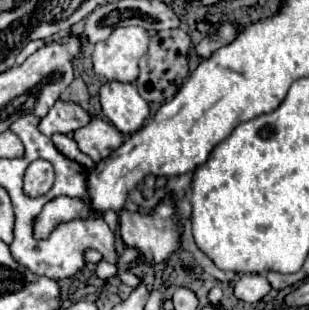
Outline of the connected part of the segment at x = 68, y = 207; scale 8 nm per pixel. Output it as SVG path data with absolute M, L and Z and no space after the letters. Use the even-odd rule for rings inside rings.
M58 197L54 201L50 201L44 211L40 213L40 217L36 219L36 237L44 239L48 237L48 233L62 221L70 221L74 217L86 217L86 203L80 199L70 199L70 197Z

